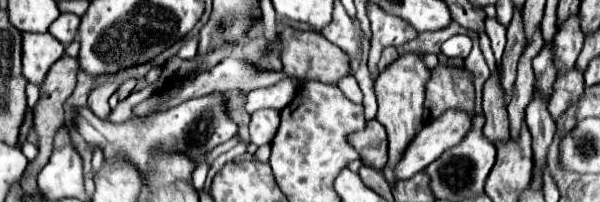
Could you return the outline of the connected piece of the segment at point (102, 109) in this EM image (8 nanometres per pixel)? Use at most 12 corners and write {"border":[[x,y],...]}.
{"border":[[102,82],[88,96],[88,106],[98,118],[110,114],[108,98],[118,82]]}

